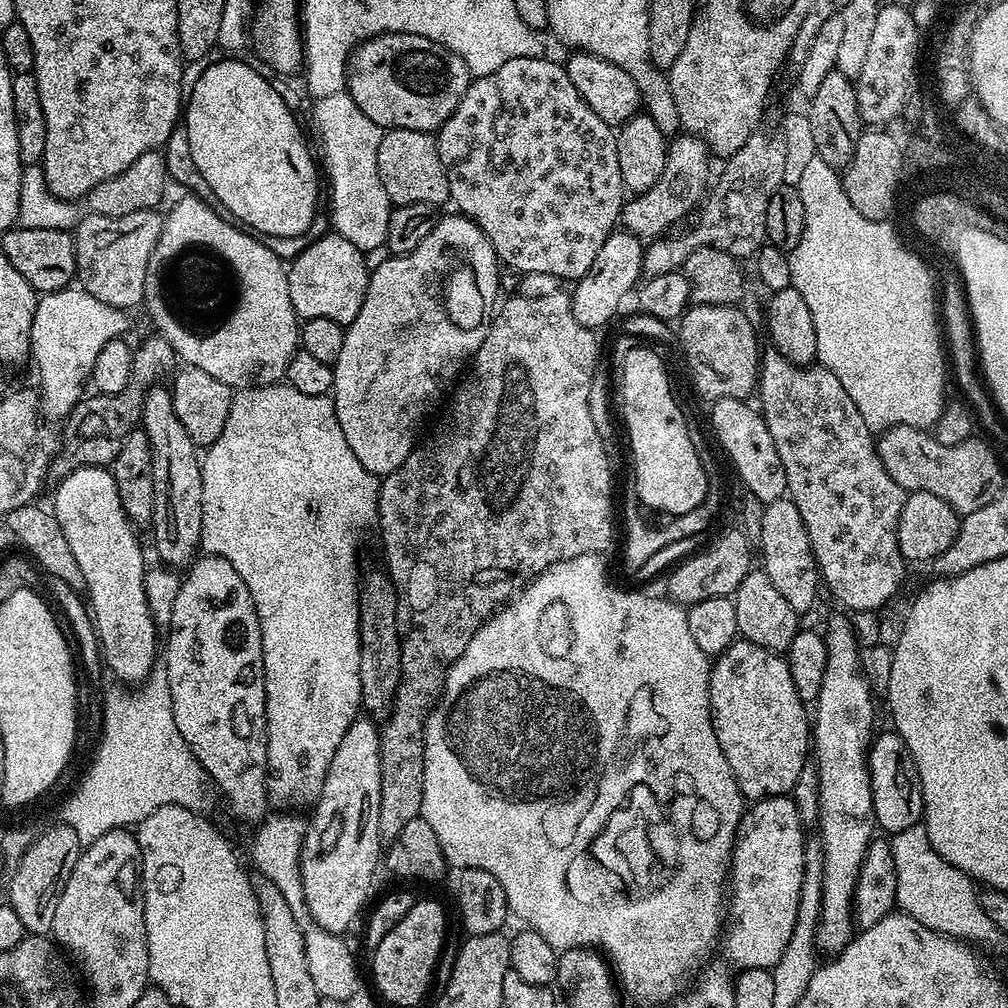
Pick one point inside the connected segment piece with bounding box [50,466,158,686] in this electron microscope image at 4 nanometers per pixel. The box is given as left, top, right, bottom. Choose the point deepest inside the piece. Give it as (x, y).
(103, 539)

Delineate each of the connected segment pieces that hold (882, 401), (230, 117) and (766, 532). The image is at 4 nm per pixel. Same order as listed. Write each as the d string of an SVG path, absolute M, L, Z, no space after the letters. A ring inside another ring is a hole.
M817 155L812 157L795 187L798 190L798 198L802 198L802 206L806 210L806 230L802 234L802 242L798 242L796 249L790 253L788 261L790 262L792 287L798 290L798 294L802 294L802 299L806 301L806 307L814 318L814 334L818 334L816 360L823 368L830 370L834 374L834 378L838 378L838 382L842 382L846 394L850 394L850 402L854 402L854 406L858 406L858 414L862 414L866 426L872 429L873 433L879 434L894 426L931 429L938 417L944 413L946 371L941 367L940 349L936 344L936 327L935 324L932 324L932 286L929 284L928 275L925 275L924 268L912 256L904 252L900 244L897 244L901 233L897 229L892 229L888 220L862 218L862 214L858 214L858 210L854 210L850 198L846 198L841 173L832 168L830 162L822 162L822 158Z
M220 60L217 62L217 64L210 65L209 68L206 69L205 72L202 73L201 76L193 82L193 84L190 84L190 91L187 93L186 103L182 108L182 127L186 130L186 138L190 138L190 154L193 156L194 162L198 166L198 174L202 174L202 178L206 178L206 182L210 186L215 203L226 206L228 216L231 217L233 221L239 222L245 229L251 230L253 233L278 234L278 238L290 238L291 236L299 236L309 231L308 223L310 223L311 220L316 216L316 199L318 199L320 196L320 184L318 181L316 181L316 168L318 172L318 164L317 161L316 164L314 161L312 161L312 152L307 148L306 145L304 145L304 136L302 133L300 133L300 124L298 121L296 121L296 116L294 113L292 113L291 106L288 105L286 101L284 101L283 94L280 93L279 90L276 89L275 86L272 85L271 82L268 81L267 78L259 72L258 69L251 68L250 65L243 64L243 62L240 60Z
M785 498L764 505L758 556L759 559L760 556L764 559L762 571L768 575L770 582L774 582L778 594L786 598L790 610L794 610L797 614L804 614L815 606L816 595L822 592L820 568L816 565L812 553L806 522L802 522L802 514L798 514L798 506L794 506L792 500Z

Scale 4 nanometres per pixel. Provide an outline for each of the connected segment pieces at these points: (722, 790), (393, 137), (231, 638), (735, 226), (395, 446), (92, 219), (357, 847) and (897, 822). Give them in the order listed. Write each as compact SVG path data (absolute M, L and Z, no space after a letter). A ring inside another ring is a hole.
M587 552L587 553L586 553L586 554L582 554L582 555L581 555L581 556L579 556L579 557L578 557L578 558L570 558L570 559L569 559L569 560L560 560L560 561L558 561L558 563L557 563L557 564L555 564L555 565L554 565L554 566L550 566L550 567L549 567L549 568L547 568L547 570L546 570L546 571L545 571L545 572L543 572L543 574L541 574L541 575L540 575L540 576L538 576L538 577L536 577L536 579L535 579L535 580L533 580L533 581L531 581L531 583L529 583L529 584L528 584L528 585L527 585L527 587L525 587L525 588L524 588L524 589L523 589L523 591L521 591L521 592L520 592L520 593L519 593L519 596L518 596L518 598L516 598L516 599L513 599L513 600L512 600L512 601L511 601L511 602L509 602L509 603L507 603L507 604L505 604L505 605L503 605L503 607L501 607L501 608L500 608L500 609L499 609L499 611L497 611L497 612L496 612L496 613L495 613L495 614L493 614L493 615L492 615L492 616L491 616L491 618L489 618L489 619L488 619L488 620L487 620L487 622L486 622L486 623L484 623L484 625L483 625L483 626L482 626L482 627L481 627L481 628L480 628L480 629L479 629L479 630L478 630L478 631L477 631L477 632L476 632L476 633L475 633L475 634L474 634L474 638L470 638L470 642L469 642L469 643L468 643L468 648L467 648L467 650L466 650L466 651L464 651L464 653L462 653L462 655L461 655L461 656L460 656L460 657L459 657L459 658L457 658L457 659L456 659L456 660L455 660L455 661L454 661L454 662L453 662L453 663L452 663L452 664L450 664L450 665L447 665L447 668L446 668L446 687L445 687L445 688L444 688L444 689L443 689L443 692L442 692L442 696L443 696L443 699L445 699L445 698L446 698L446 699L448 699L448 708L447 708L447 706L446 706L446 705L444 705L444 704L440 704L440 703L437 703L437 704L436 704L436 705L435 705L435 707L433 707L433 708L432 708L432 709L431 709L431 711L429 711L429 713L428 713L428 715L427 715L427 717L426 717L426 723L425 723L425 725L424 725L424 785L423 785L423 786L422 786L422 806L421 806L421 807L420 807L420 816L421 816L421 817L424 817L424 818L426 818L426 819L427 819L427 822L428 822L428 825L430 825L430 827L431 827L431 828L433 828L433 830L434 830L434 831L435 831L435 832L436 832L436 833L437 833L437 834L438 834L438 846L442 846L442 854L443 854L443 855L444 855L444 859L445 859L445 861L447 861L447 863L448 863L448 864L449 864L449 865L451 865L451 867L452 867L452 864L453 864L453 866L454 866L454 868L453 868L453 869L456 869L456 870L459 870L459 869L462 869L462 868L477 868L477 869L478 869L478 870L486 870L486 871L487 871L487 872L489 872L489 874L494 874L494 878L498 878L498 882L502 882L502 890L506 890L506 902L507 902L507 903L508 903L508 910L509 910L509 913L511 913L511 915L512 915L512 916L513 916L513 917L515 917L515 919L516 919L516 916L517 916L517 918L518 918L518 919L520 919L520 920L521 920L521 922L522 922L522 923L524 923L524 924L521 924L521 925L524 925L524 926L527 926L527 927L528 927L528 928L529 928L529 929L531 929L531 931L534 931L534 932L537 932L537 933L538 933L538 934L542 934L542 938L546 938L546 942L550 942L550 946L551 946L551 947L552 947L552 948L555 948L555 949L557 949L557 950L567 950L567 949L570 949L570 948L585 948L585 947L592 947L592 948L595 948L595 949L597 949L597 950L599 950L599 951L600 951L600 952L601 952L601 953L602 953L602 954L603 954L603 955L605 955L605 957L606 957L606 958L607 958L607 960L608 960L608 962L609 962L609 965L610 965L610 966L611 966L611 968L612 968L612 970L613 970L613 973L614 973L614 974L615 974L615 977L616 977L616 978L617 978L617 981L618 981L618 982L619 982L619 985L620 985L620 986L621 986L621 989L622 989L622 990L623 990L623 993L624 993L624 994L625 994L625 995L626 995L626 996L627 996L627 994L628 994L628 995L629 995L629 996L630 996L630 997L631 997L631 998L632 998L632 999L633 999L633 1000L634 1000L634 1001L636 1001L636 1002L638 1002L638 1003L640 1003L640 1004L642 1004L642 1003L644 1003L644 1002L648 1002L648 1003L650 1003L650 1004L652 1004L652 1003L654 1003L654 1002L665 1002L665 1004L666 1004L666 1003L669 1003L669 1002L670 1002L670 1001L671 1001L671 1000L672 1000L672 999L675 999L675 998L676 998L676 996L678 996L678 995L679 995L679 994L680 994L680 993L681 993L681 992L682 992L682 991L683 991L683 990L684 990L684 989L685 989L685 986L686 986L686 985L687 985L687 984L688 984L688 983L689 983L689 980L688 980L688 978L689 978L689 977L690 977L690 976L691 976L691 974L692 974L692 972L693 972L693 971L694 971L694 972L693 972L693 974L694 974L694 973L695 973L695 972L696 972L696 971L699 971L699 970L700 970L700 969L701 969L701 968L702 968L702 967L703 967L703 966L704 966L704 965L705 965L705 964L706 964L706 963L707 963L707 962L708 962L708 961L706 961L706 960L707 960L707 958L708 958L708 956L709 956L709 955L710 955L710 954L711 954L711 953L712 953L712 952L713 952L713 950L714 950L714 948L715 948L715 946L716 946L716 949L717 949L717 946L718 946L718 943L719 943L719 940L720 940L720 937L721 937L721 934L722 934L722 931L723 931L723 928L724 928L724 914L723 914L723 912L724 912L724 909L725 909L725 906L726 906L726 883L727 883L727 880L728 880L728 877L729 877L729 874L730 874L730 865L731 865L731 860L732 860L732 847L733 847L733 846L734 846L734 845L735 845L735 844L736 844L736 832L737 832L737 831L738 831L738 829L739 829L739 828L740 828L740 820L741 820L741 819L742 819L742 817L744 817L744 814L745 814L745 811L746 811L746 798L745 798L745 796L744 796L744 795L743 795L743 794L742 794L742 793L740 793L740 787L739 787L739 786L738 786L738 782L737 782L737 781L736 781L736 779L735 779L735 778L734 778L734 774L733 774L733 773L732 773L732 771L731 771L731 770L730 770L730 762L726 762L726 754L722 754L722 746L718 746L718 738L717 738L717 737L716 737L716 735L715 735L715 734L714 734L714 726L713 726L713 725L712 725L712 711L711 711L711 710L710 710L710 698L709 698L709 697L708 697L708 683L709 683L709 682L710 682L710 674L711 674L711 673L712 673L712 666L711 666L711 663L710 663L710 658L709 658L709 657L708 657L708 656L707 656L707 655L706 655L706 654L705 654L705 652L704 652L704 651L702 651L702 650L701 650L701 649L700 649L700 647L698 647L698 646L697 646L697 645L696 645L696 643L694 643L694 638L693 638L693 637L692 637L692 636L691 636L691 634L690 634L690 622L689 622L689 621L688 621L688 608L687 608L687 607L685 607L685 605L683 605L683 604L677 604L677 603L676 603L676 601L675 601L675 600L673 600L673 599L671 599L671 598L665 598L665 597L664 597L664 596L663 596L663 595L661 595L661 596L662 596L662 597L660 597L660 596L647 596L647 594L646 594L646 593L644 593L644 592L623 592L623 590L622 590L622 589L620 589L620 588L615 588L615 586L614 586L614 585L612 585L612 584L611 584L611 582L610 582L610 581L608 581L608 568L607 568L607 566L606 566L606 565L604 565L604 559L605 559L605 557L604 557L604 556L603 556L603 555L601 555L601 553L599 553L599 552ZM558 598L560 598L560 600L562 600L562 602L564 602L564 604L566 604L566 606L568 606L568 608L570 608L570 610L572 610L572 618L576 618L576 626L578 626L578 622L580 622L580 626L578 626L578 630L574 630L574 628L570 628L570 634L565 634L565 635L564 635L564 637L563 637L563 638L562 638L562 639L561 639L561 642L562 642L562 643L564 643L564 645L565 645L565 646L567 646L567 647L568 647L568 650L570 650L570 652L568 652L568 654L570 654L570 658L566 658L566 652L564 652L564 656L562 656L562 660L560 660L560 662L552 662L552 660L538 660L538 662L536 662L536 656L534 656L534 662L532 662L532 654L530 654L530 650L532 650L532 646L530 646L530 644L528 644L528 640L526 640L526 644L522 644L522 618L520 618L520 610L522 610L522 608L542 608L542 606L544 606L544 604L542 604L542 602L548 602L548 600L558 600ZM604 816L612 816L612 824L608 824L608 832L604 832L604 836L608 836L608 844L612 844L612 848L608 848L608 852L604 852L604 848L603 848L603 847L602 847L602 846L601 846L601 847L600 847L600 848L596 848L596 852L600 852L600 860L608 860L608 864L612 864L612 860L616 860L616 864L620 864L620 844L624 844L624 852L628 852L628 856L632 856L632 864L640 864L640 868L644 868L644 864L652 864L652 876L648 876L648 880L644 880L644 876L628 876L628 880L624 880L624 876L620 876L620 880L616 880L616 876L608 876L608 872L612 872L612 868L600 868L600 864L596 864L596 860L588 860L588 852L584 852L584 848L588 848L588 840L591 840L591 839L592 839L592 836L596 836L596 829L597 829L597 828L600 828L600 823L601 823L601 822L602 822L602 818L603 818L603 817L604 817ZM572 896L574 896L574 898L576 898L576 900L578 900L578 902L584 902L584 904L588 904L588 908L584 908L584 912L580 912L580 916L584 916L584 924L568 924L568 904L572 904Z
M389 128L378 146L378 174L386 194L397 204L448 204L448 179L442 158L438 154L436 137L430 132Z
M211 554L201 555L199 558L193 559L190 567L187 569L188 573L183 573L180 581L180 589L174 598L174 606L172 613L166 625L168 631L168 649L163 649L162 652L162 667L168 674L168 685L170 686L170 698L172 699L172 709L174 710L174 722L178 725L178 731L182 733L182 738L186 738L186 746L190 746L190 750L194 754L194 758L201 766L203 766L207 779L216 783L218 791L224 795L224 800L228 803L228 808L234 815L238 816L242 823L252 824L251 826L259 825L260 821L265 819L270 812L270 801L268 798L268 739L266 738L266 690L264 689L264 651L262 650L262 630L260 629L260 619L256 613L254 606L254 598L250 598L250 590L246 586L246 582L242 582L242 574L238 574L238 570L234 570L234 566L230 566L230 562L226 562L224 556L213 556Z
M758 130L750 134L750 138L746 138L746 146L742 146L742 150L723 161L724 173L717 184L715 181L711 185L706 196L708 213L693 232L688 232L685 236L668 234L663 238L653 239L645 247L645 277L683 269L688 255L699 248L717 248L737 258L752 258L764 247L768 239L766 209L770 206L770 198L774 198L776 191L785 187L783 174L786 161L786 142L783 135L779 131L764 131Z
M463 214L455 215L441 215L436 221L434 230L430 230L430 234L426 234L426 238L422 238L422 242L418 242L418 246L412 252L389 255L388 260L382 262L382 266L378 266L378 270L370 273L362 310L358 310L358 318L354 318L354 322L347 325L342 354L338 354L336 363L332 365L330 395L336 404L336 417L342 426L342 434L346 434L346 443L350 445L350 450L354 450L354 458L358 458L358 462L362 462L362 466L366 466L366 470L370 470L378 478L390 475L394 470L398 470L398 466L402 466L402 462L406 462L406 458L410 458L410 454L416 449L418 437L421 435L420 427L423 426L428 411L439 402L440 395L444 391L447 393L453 387L452 379L456 375L457 377L461 375L460 367L463 364L465 367L480 349L488 333L488 327L492 324L492 317L498 308L496 295L500 296L502 292L500 289L502 265L496 257L494 246L490 246L490 238L482 234L476 221Z
M138 210L134 214L122 214L122 218L110 218L109 216L94 216L91 214L85 215L77 223L74 229L74 239L76 242L76 280L79 287L85 288L90 294L94 294L94 298L98 298L98 302L106 302L106 306L114 306L115 308L122 308L131 310L132 307L143 305L144 302L144 287L146 286L146 266L150 262L150 254L154 254L154 246L158 242L158 238L162 234L164 226L164 216L156 210Z
M358 718L342 734L342 742L328 767L322 794L311 809L312 821L307 821L300 847L304 907L307 915L312 915L311 923L315 927L347 933L347 928L359 918L360 911L362 916L369 903L372 879L376 876L376 867L379 869L382 864L378 830L381 794L380 728L375 719Z
M887 730L875 737L868 750L868 773L872 787L872 809L876 815L879 831L895 834L910 830L910 826L921 823L924 818L922 782L918 778L918 766L906 750L906 742L894 730Z

